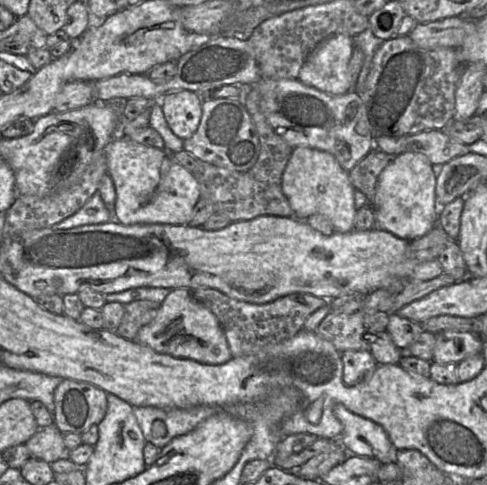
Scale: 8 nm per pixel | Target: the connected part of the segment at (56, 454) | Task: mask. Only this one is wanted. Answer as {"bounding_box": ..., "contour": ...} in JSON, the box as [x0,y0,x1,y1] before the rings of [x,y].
{"bounding_box":[25,424,68,464],"contour":[[[53,424],[41,428],[25,443],[30,456],[51,464],[66,457],[68,450],[64,443],[64,434]]]}

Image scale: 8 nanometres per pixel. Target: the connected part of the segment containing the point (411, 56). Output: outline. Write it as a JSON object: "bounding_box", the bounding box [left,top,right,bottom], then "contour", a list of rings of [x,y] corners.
{"bounding_box":[361,35,465,140],"contour":[[[409,35],[385,40],[376,50],[361,97],[374,140],[380,135],[408,136],[443,130],[455,121],[455,93],[465,62],[459,49],[418,46]]]}

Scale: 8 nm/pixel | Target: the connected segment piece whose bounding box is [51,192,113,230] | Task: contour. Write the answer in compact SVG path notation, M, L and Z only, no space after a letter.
M96 192L73 215L51 227L66 230L83 225L102 224L113 220L112 213L106 208L100 195Z

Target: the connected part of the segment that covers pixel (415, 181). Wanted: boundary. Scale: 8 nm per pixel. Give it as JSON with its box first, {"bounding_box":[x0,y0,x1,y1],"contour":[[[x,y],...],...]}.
{"bounding_box":[374,151,439,241],"contour":[[[405,151],[392,158],[378,177],[374,198],[377,226],[394,236],[414,241],[426,235],[437,224],[439,205],[436,199],[438,168],[429,159],[414,151]]]}

